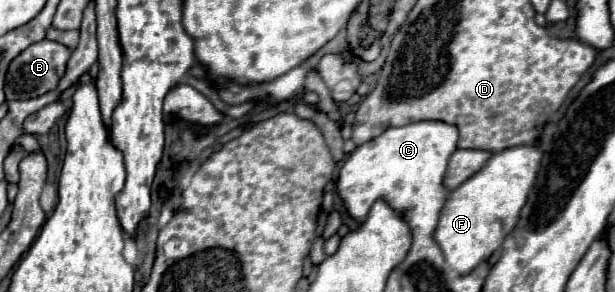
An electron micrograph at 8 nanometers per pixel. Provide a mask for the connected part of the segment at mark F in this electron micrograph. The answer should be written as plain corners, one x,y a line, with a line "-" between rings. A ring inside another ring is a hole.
532,145
510,147
496,153
478,173
474,173
458,189
450,191
448,201
440,213
434,239
454,271
462,275
470,273
502,245
504,237
514,229
528,191
534,185
540,159
542,151

